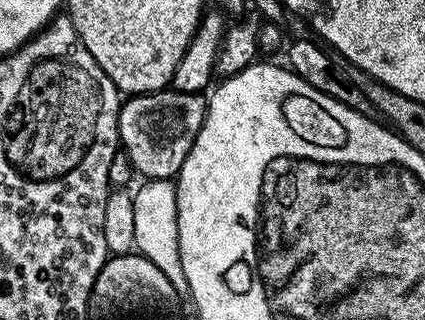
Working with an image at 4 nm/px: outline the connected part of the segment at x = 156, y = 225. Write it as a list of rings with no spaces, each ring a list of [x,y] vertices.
[[[175,181],[142,182],[139,190],[134,190],[133,196],[133,231],[135,232],[135,249],[144,257],[150,259],[161,271],[165,271],[165,279],[173,283],[176,298],[186,298],[189,294],[189,283],[185,279],[185,271],[179,258],[179,232],[177,231],[177,191]]]

